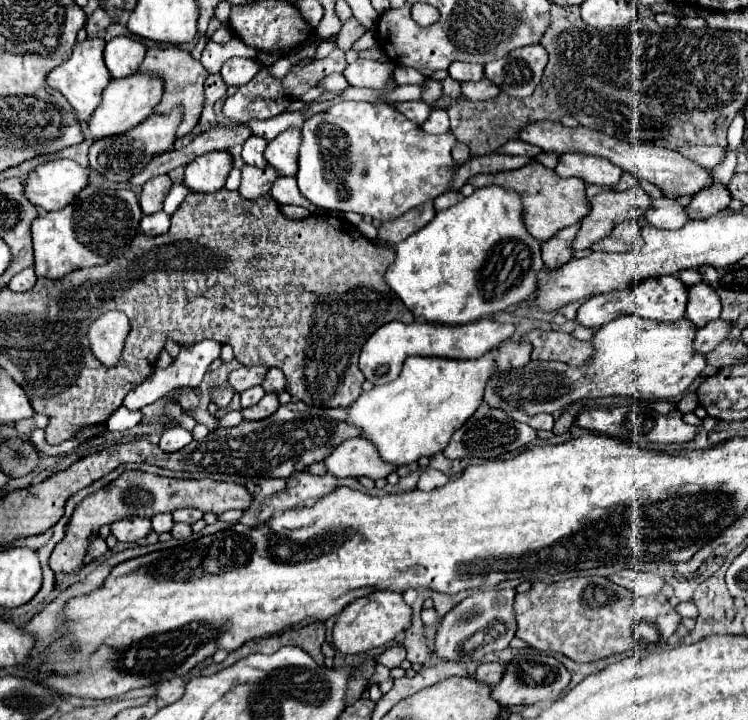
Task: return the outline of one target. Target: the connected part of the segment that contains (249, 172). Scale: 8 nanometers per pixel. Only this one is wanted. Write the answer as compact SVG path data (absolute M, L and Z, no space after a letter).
M244 166L242 168L242 182L240 182L240 188L238 192L244 196L244 198L260 198L262 194L268 194L270 192L270 186L276 178L276 170L272 170L270 166L266 168L254 168L254 166Z

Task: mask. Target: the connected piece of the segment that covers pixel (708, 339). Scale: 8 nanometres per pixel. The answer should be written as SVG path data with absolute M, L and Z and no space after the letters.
M712 320L704 328L698 328L696 338L694 338L694 350L700 354L708 354L710 350L714 350L728 336L730 326L732 326L732 322Z

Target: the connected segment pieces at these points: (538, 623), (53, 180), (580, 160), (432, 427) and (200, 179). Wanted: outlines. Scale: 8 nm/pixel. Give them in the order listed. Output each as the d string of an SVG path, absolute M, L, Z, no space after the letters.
M602 576L570 578L552 584L532 582L528 592L516 594L514 614L518 620L518 638L536 650L562 652L574 662L594 662L624 654L634 644L640 646L640 642L634 638L640 622L654 626L660 636L658 644L666 644L682 620L666 596L636 596L632 590L624 590Z
M52 160L40 164L28 174L24 194L32 204L46 212L62 210L84 186L90 184L88 174L88 168L74 160Z
M560 154L556 174L562 178L582 178L586 184L616 186L622 170L604 158L586 154Z
M492 352L476 360L412 356L404 362L402 374L394 382L362 392L360 398L346 408L346 422L362 430L362 438L376 446L384 462L408 466L422 456L432 458L448 446L452 434L480 406L484 386L492 374L492 364Z
M228 150L208 152L186 164L184 186L188 186L192 192L198 194L216 192L224 186L230 170L232 170L232 156L228 154Z

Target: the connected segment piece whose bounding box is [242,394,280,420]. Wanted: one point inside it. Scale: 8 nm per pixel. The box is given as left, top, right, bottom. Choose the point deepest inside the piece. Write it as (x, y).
(268, 404)

